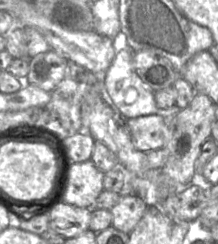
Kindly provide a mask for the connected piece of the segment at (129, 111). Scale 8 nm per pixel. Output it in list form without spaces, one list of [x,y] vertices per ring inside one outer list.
[[[119,33],[112,40],[117,52],[104,77],[104,87],[110,98],[110,103],[126,119],[147,115],[160,115],[167,119],[173,118],[181,109],[176,105],[165,109],[157,107],[154,92],[140,79],[134,70],[132,63],[134,51],[125,43],[125,36]]]

